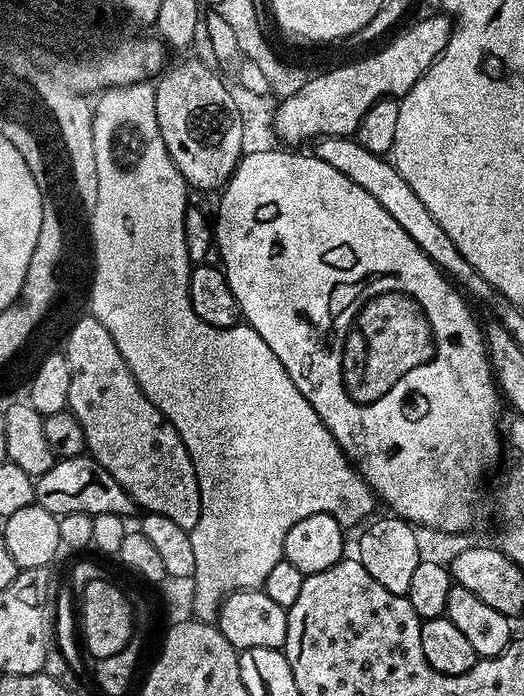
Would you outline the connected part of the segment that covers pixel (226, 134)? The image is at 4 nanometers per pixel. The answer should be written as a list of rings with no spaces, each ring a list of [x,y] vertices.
[[[196,58],[173,60],[155,83],[155,114],[159,133],[166,143],[168,156],[182,173],[185,183],[198,188],[221,187],[231,176],[244,154],[244,120],[233,94],[215,72]]]

